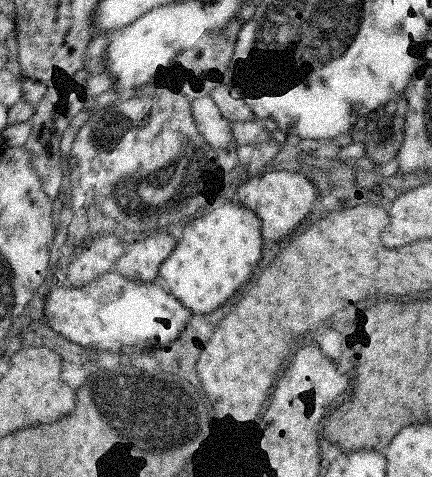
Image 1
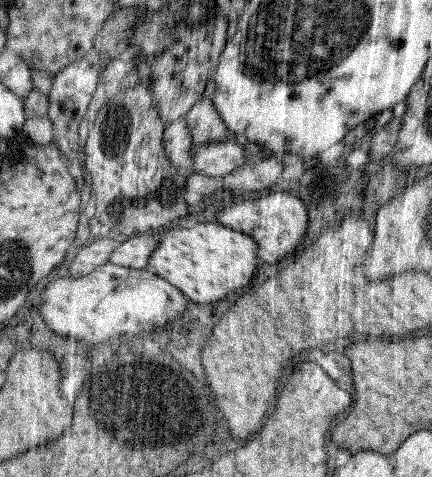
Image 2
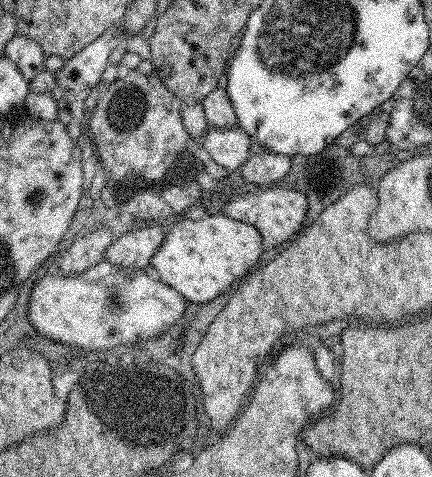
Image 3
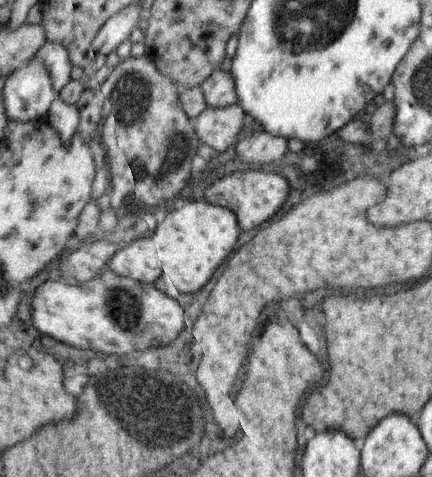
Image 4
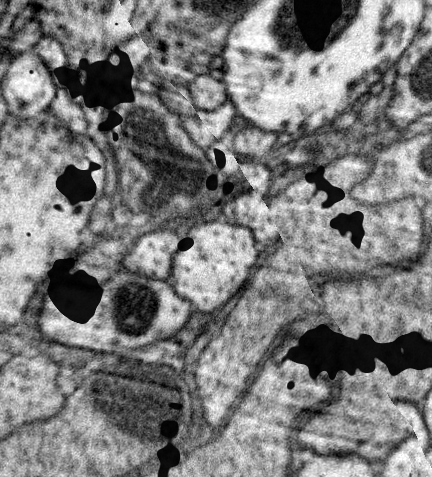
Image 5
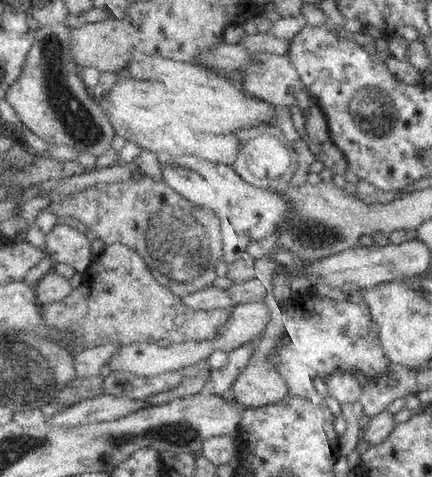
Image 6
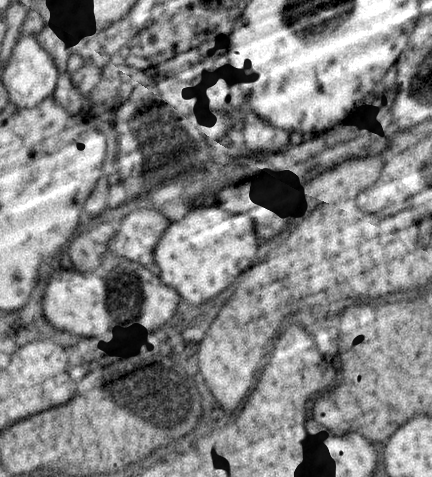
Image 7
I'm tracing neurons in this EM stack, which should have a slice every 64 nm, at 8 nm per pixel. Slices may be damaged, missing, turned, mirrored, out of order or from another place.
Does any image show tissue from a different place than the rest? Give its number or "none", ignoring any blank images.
6

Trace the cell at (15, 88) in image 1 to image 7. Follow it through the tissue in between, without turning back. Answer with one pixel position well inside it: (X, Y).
(52, 40)

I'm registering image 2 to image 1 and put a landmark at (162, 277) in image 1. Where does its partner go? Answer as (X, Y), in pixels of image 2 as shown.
(156, 270)

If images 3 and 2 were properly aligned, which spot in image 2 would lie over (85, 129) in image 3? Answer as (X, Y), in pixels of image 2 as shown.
(85, 150)

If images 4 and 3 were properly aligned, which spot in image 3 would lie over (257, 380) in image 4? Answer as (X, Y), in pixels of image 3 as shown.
(259, 393)

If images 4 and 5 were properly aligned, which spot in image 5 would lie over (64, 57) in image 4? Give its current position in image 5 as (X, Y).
(57, 60)

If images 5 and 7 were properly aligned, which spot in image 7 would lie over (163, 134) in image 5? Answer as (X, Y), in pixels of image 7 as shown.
(170, 120)

